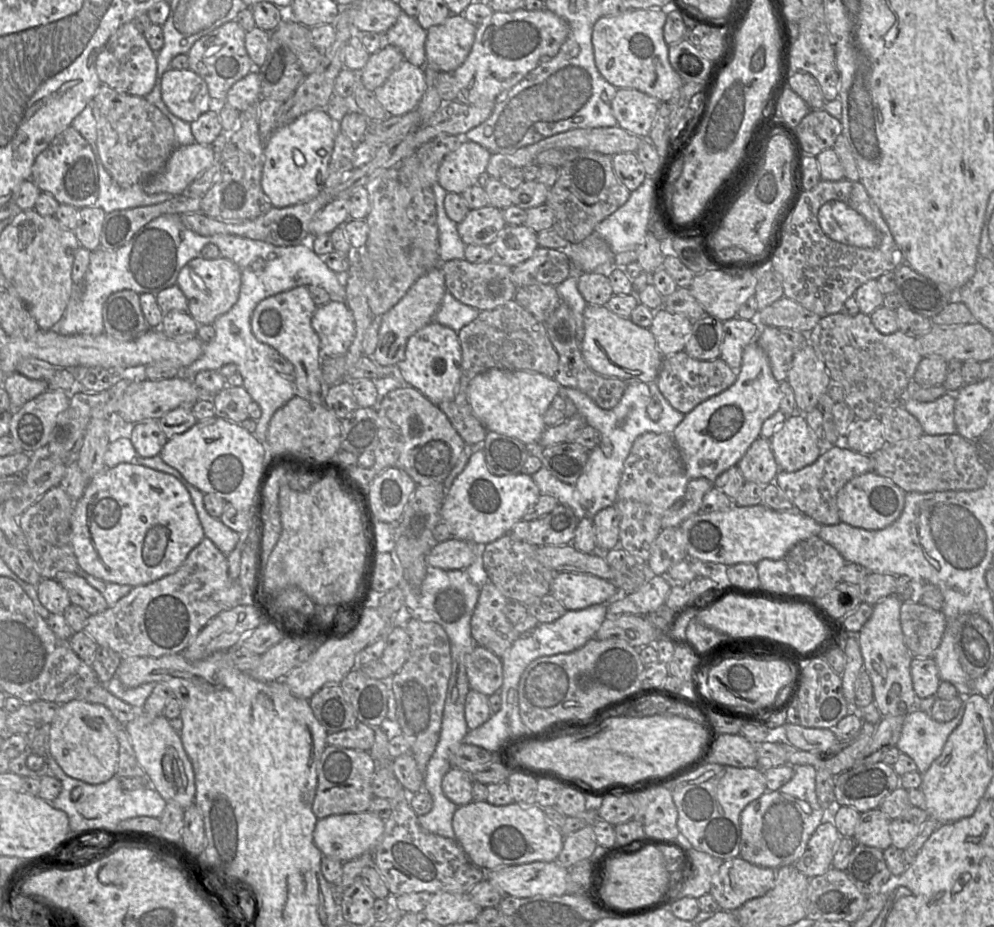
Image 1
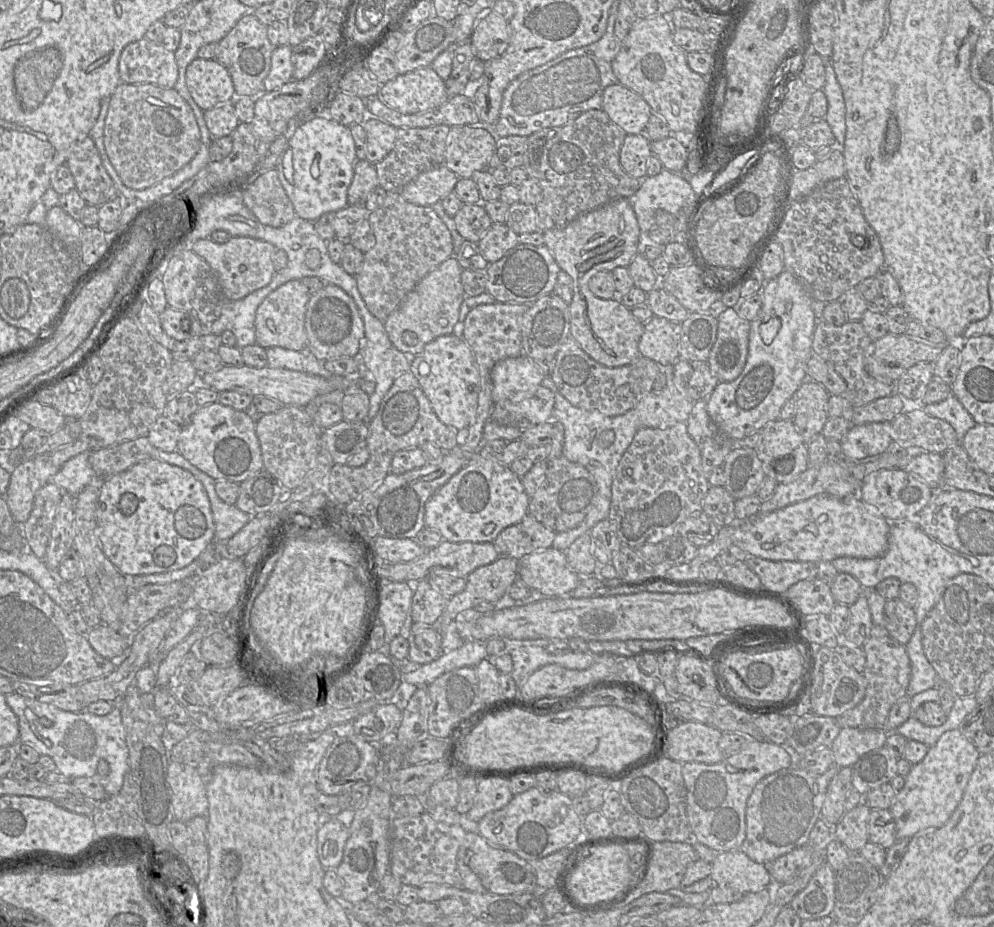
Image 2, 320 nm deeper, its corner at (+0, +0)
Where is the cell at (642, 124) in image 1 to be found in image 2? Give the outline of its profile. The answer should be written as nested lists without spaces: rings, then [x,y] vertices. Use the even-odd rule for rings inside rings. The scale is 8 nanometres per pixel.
[[[620,83],[604,90],[602,109],[626,135],[645,133],[652,115],[643,97]]]

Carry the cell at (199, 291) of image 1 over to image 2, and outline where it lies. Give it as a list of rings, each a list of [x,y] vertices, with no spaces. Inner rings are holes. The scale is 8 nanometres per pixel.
[[[231,237],[226,243],[218,244],[210,238],[204,238],[195,241],[191,249],[215,271],[222,294],[227,301],[240,300],[265,287],[276,272],[272,263],[272,254],[276,248],[263,240]]]

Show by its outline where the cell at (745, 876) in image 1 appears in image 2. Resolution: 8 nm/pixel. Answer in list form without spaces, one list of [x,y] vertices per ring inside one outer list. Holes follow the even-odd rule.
[[[740,849],[718,853],[711,863],[711,873],[714,885],[743,894],[772,888],[772,877],[768,868],[751,860]]]

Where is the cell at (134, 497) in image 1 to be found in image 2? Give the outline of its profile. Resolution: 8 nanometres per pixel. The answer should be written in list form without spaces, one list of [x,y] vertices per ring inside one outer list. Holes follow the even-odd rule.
[[[152,459],[103,481],[96,511],[97,537],[106,557],[122,574],[160,574],[184,568],[214,541],[209,498],[189,471]]]

